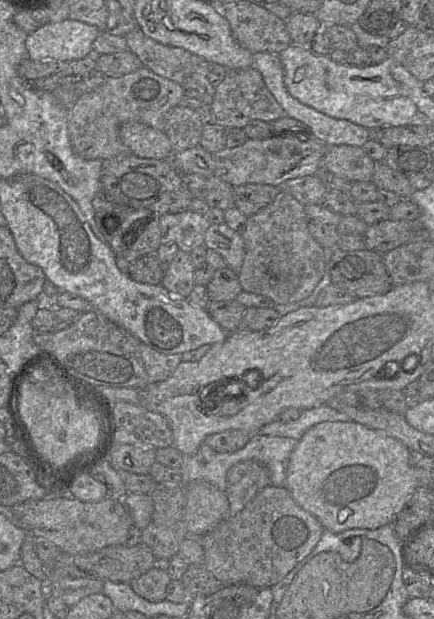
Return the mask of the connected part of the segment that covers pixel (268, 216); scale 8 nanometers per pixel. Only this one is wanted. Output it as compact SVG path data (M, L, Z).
M280 190L270 204L249 216L241 235L245 256L238 277L244 291L266 296L275 304L295 303L308 297L325 273L329 252L311 235L305 205L287 191Z

